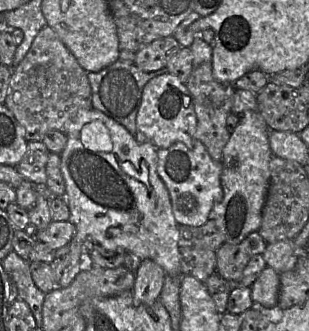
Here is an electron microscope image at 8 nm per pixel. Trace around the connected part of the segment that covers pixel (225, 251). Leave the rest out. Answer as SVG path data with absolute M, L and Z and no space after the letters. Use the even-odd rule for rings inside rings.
M259 231L250 233L239 244L223 244L217 254L216 272L230 283L239 283L251 258L263 254L267 242Z

